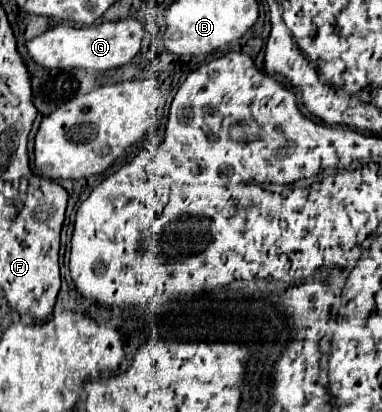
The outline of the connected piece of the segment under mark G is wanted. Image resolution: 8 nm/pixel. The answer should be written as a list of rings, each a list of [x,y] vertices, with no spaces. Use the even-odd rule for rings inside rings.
[[[135,18],[119,22],[101,22],[97,26],[73,28],[57,26],[27,42],[27,52],[41,68],[87,68],[87,70],[111,70],[129,64],[141,48],[143,24]]]

